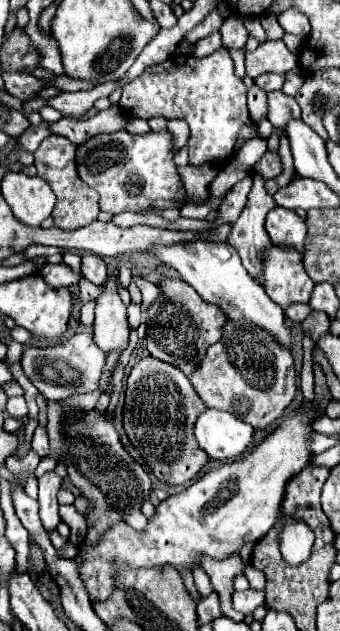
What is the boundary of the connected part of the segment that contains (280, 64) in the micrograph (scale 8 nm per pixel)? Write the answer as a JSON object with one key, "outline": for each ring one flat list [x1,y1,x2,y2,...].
{"outline":[[282,40,262,42,254,52,246,52,246,74,254,80,266,72,286,74,298,68,298,56,292,54]]}

